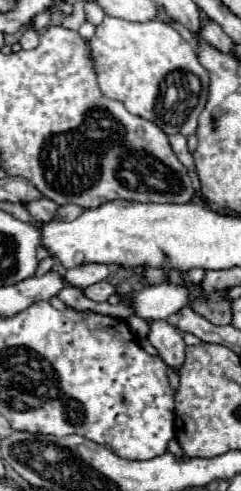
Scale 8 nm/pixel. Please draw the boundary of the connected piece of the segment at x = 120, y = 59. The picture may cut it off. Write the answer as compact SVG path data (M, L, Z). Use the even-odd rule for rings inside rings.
M104 17L90 39L94 69L100 91L120 101L132 115L156 123L164 133L190 135L208 99L210 77L200 65L194 47L184 41L168 23L134 23L118 17Z

